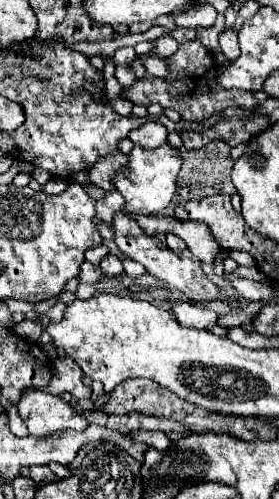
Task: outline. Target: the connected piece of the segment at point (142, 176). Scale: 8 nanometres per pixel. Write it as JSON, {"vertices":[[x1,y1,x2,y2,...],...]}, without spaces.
{"vertices":[[165,143,157,149,143,149,143,147,133,147,131,157,129,157,129,167,131,173,115,173,113,183,117,191,125,197,125,211,135,213,135,215,161,215,163,209,171,203,177,191,177,175,181,171,181,155,179,149]]}

